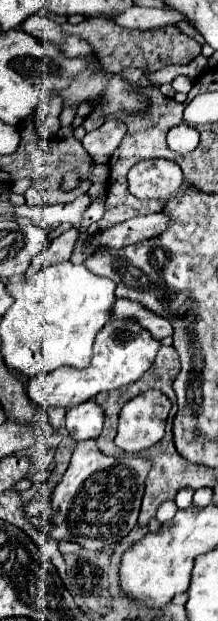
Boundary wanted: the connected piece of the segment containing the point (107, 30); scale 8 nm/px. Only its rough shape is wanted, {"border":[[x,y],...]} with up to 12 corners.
{"border":[[104,18],[62,30],[106,72],[188,64],[200,44],[176,26],[128,30]]}

